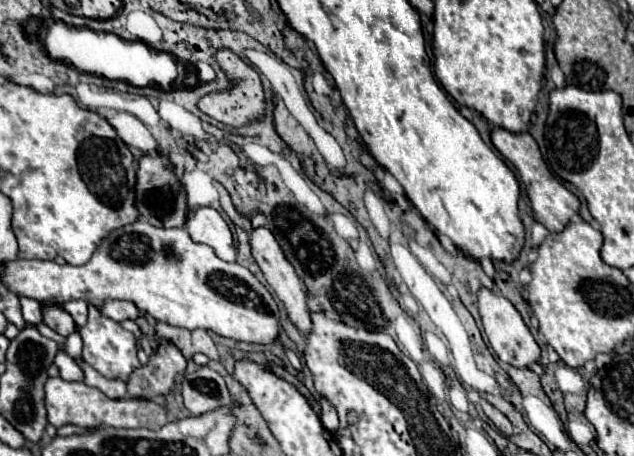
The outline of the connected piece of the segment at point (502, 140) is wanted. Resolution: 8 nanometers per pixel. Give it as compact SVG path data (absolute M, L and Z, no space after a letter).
M493 129L491 141L497 147L497 151L507 161L511 161L513 167L519 171L521 181L527 187L527 195L531 199L531 207L533 207L533 211L537 215L537 221L543 223L551 233L563 231L563 227L567 227L567 223L571 223L571 219L575 215L579 215L581 201L571 189L567 189L557 177L551 175L551 171L547 169L547 165L545 165L545 161L541 157L537 141L529 133L517 133L515 135L515 133L509 133L505 129Z

